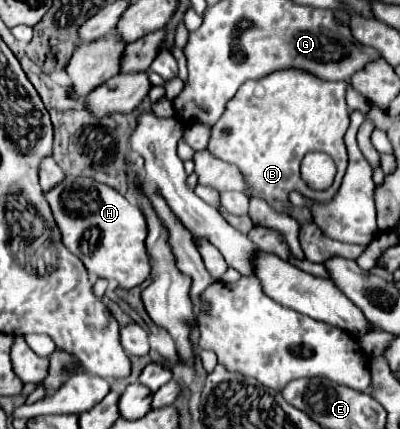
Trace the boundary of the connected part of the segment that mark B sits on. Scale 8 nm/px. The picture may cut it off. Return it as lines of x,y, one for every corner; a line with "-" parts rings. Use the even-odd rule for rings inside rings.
280,70
260,80
248,80
228,102
226,112
212,128
208,150
224,162
236,164
248,182
248,198
262,198
280,212
290,212
298,222
310,222
308,208
288,204
288,192
298,190
312,200
330,200
340,188
346,172
348,154
344,132
348,128
346,82
324,82
304,70
-
308,152
326,152
332,156
338,172
330,188
312,190
300,176
300,160

